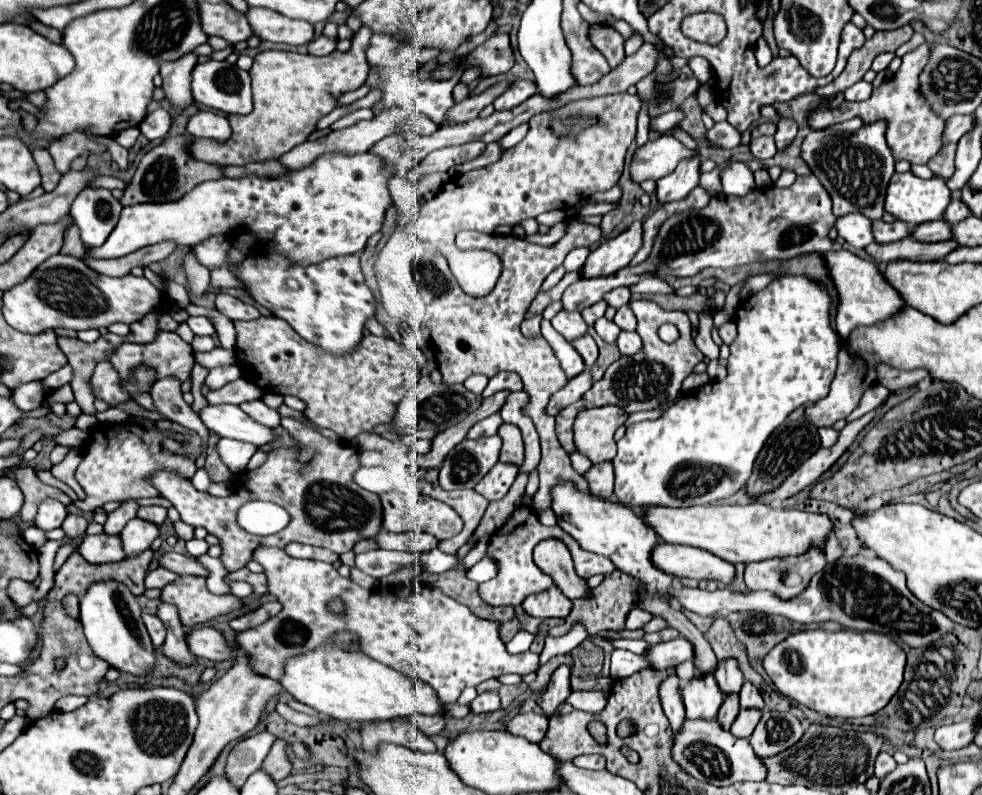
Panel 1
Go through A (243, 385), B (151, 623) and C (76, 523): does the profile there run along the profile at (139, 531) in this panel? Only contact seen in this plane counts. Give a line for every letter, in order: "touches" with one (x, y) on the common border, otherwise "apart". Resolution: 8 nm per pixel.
A: apart
B: apart
C: apart

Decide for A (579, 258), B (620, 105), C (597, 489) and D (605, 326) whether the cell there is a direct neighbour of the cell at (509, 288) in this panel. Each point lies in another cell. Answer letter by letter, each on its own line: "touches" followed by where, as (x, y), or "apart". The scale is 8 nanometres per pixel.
A: touches (572, 249)
B: touches (473, 230)
C: touches (586, 481)
D: apart

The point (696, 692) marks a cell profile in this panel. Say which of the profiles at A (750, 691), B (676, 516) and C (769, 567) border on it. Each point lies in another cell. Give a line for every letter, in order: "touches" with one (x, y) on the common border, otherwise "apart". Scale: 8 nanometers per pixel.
A: apart
B: apart
C: apart

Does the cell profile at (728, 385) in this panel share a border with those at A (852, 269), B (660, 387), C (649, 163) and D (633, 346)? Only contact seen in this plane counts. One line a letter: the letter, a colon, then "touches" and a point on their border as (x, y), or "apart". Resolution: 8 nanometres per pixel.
A: touches (837, 331)
B: touches (671, 400)
C: apart
D: apart

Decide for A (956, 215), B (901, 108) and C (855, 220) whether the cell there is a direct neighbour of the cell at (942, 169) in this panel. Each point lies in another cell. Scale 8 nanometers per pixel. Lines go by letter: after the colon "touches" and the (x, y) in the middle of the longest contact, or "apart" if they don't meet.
A: apart
B: touches (935, 154)
C: apart

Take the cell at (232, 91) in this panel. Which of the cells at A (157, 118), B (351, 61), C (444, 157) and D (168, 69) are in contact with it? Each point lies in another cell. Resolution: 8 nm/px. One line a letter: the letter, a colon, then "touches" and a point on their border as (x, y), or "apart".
A: apart
B: touches (252, 99)
C: apart
D: touches (190, 82)

